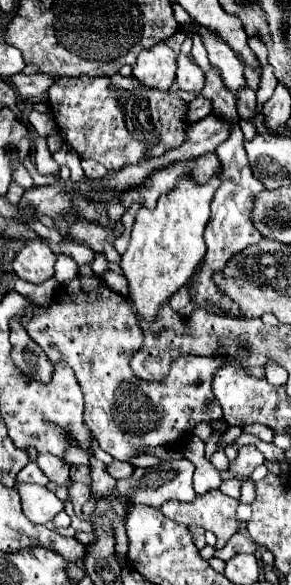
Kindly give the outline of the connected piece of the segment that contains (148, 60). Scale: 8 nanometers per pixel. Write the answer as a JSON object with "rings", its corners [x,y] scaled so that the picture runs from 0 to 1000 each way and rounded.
{"rings":[[[540,74],[540,80],[485,87],[457,115],[457,128],[498,149],[553,156],[574,156],[595,145],[601,121],[608,121],[608,94],[567,74]]]}

